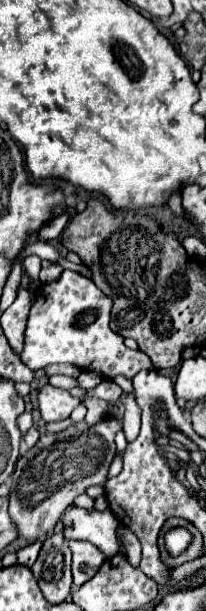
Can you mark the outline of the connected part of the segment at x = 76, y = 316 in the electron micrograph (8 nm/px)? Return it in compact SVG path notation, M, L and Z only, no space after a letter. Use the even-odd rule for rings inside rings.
M65 270L59 280L45 284L35 294L35 304L25 330L25 348L21 352L23 362L31 370L67 362L79 366L81 370L97 370L107 378L117 374L133 378L143 366L153 368L147 354L129 350L123 344L123 338L109 328L109 312L111 298L105 296L91 278Z

